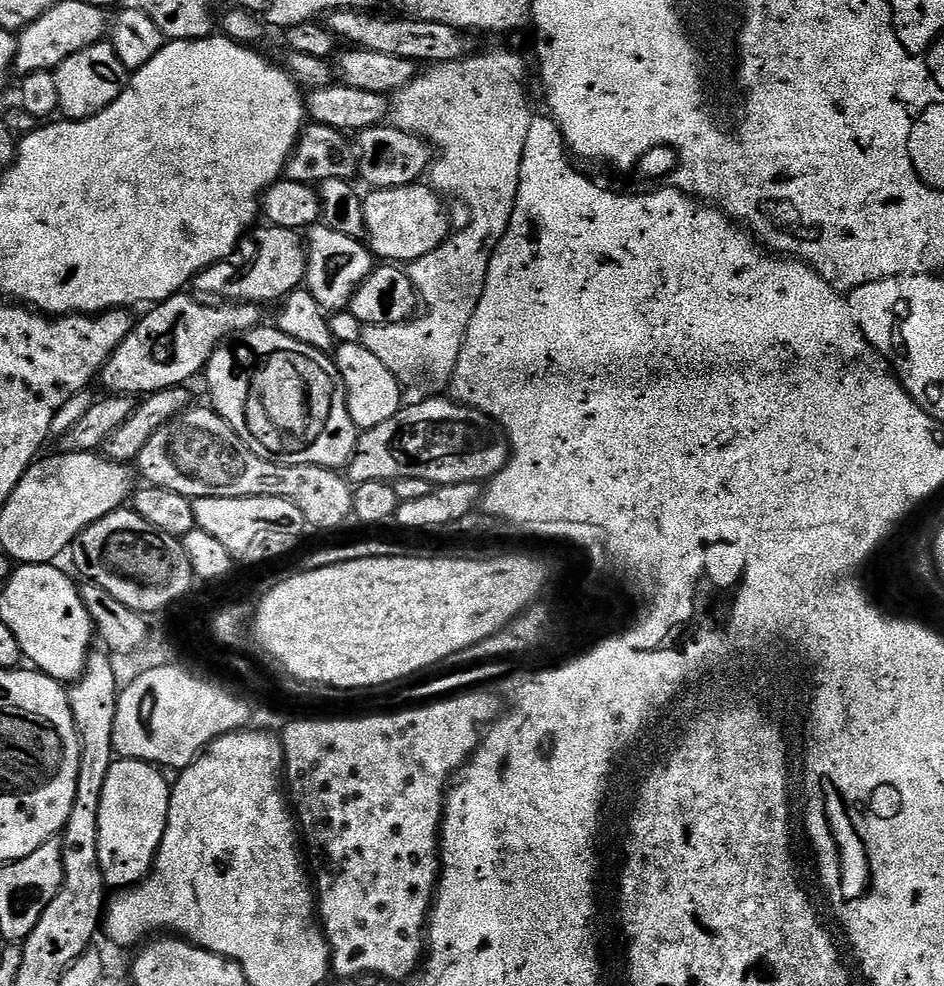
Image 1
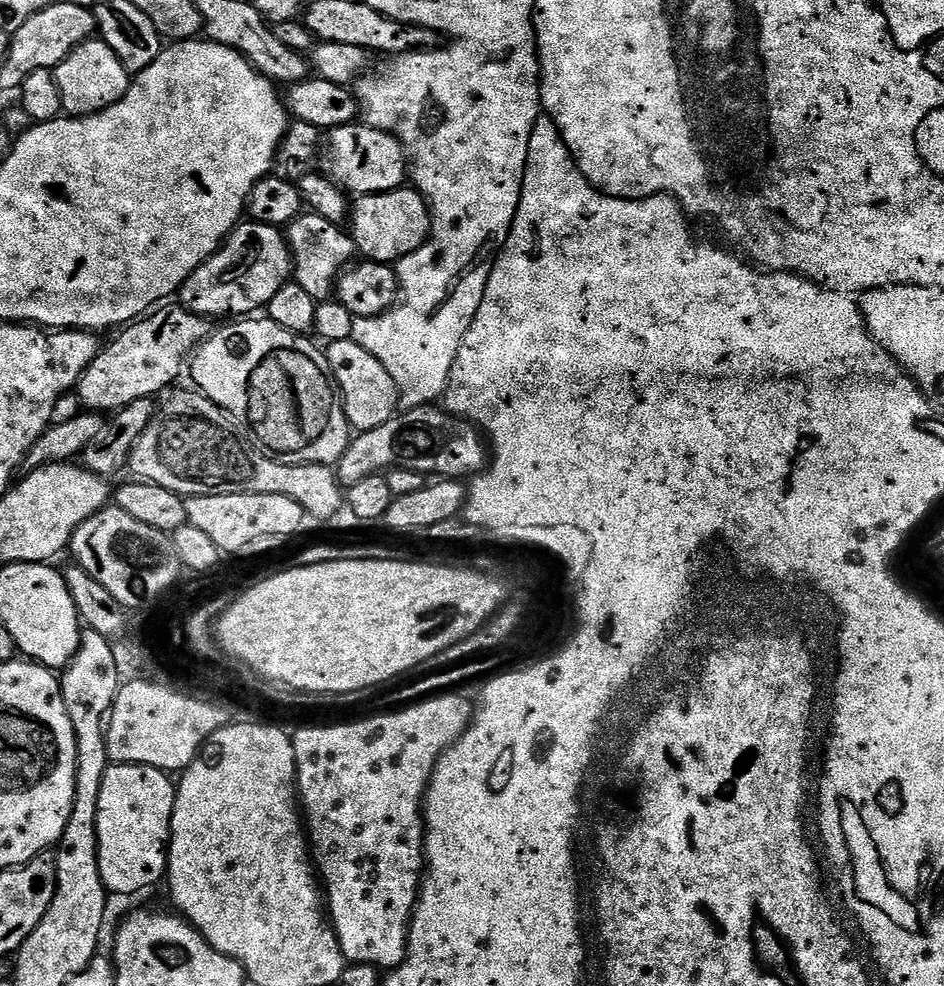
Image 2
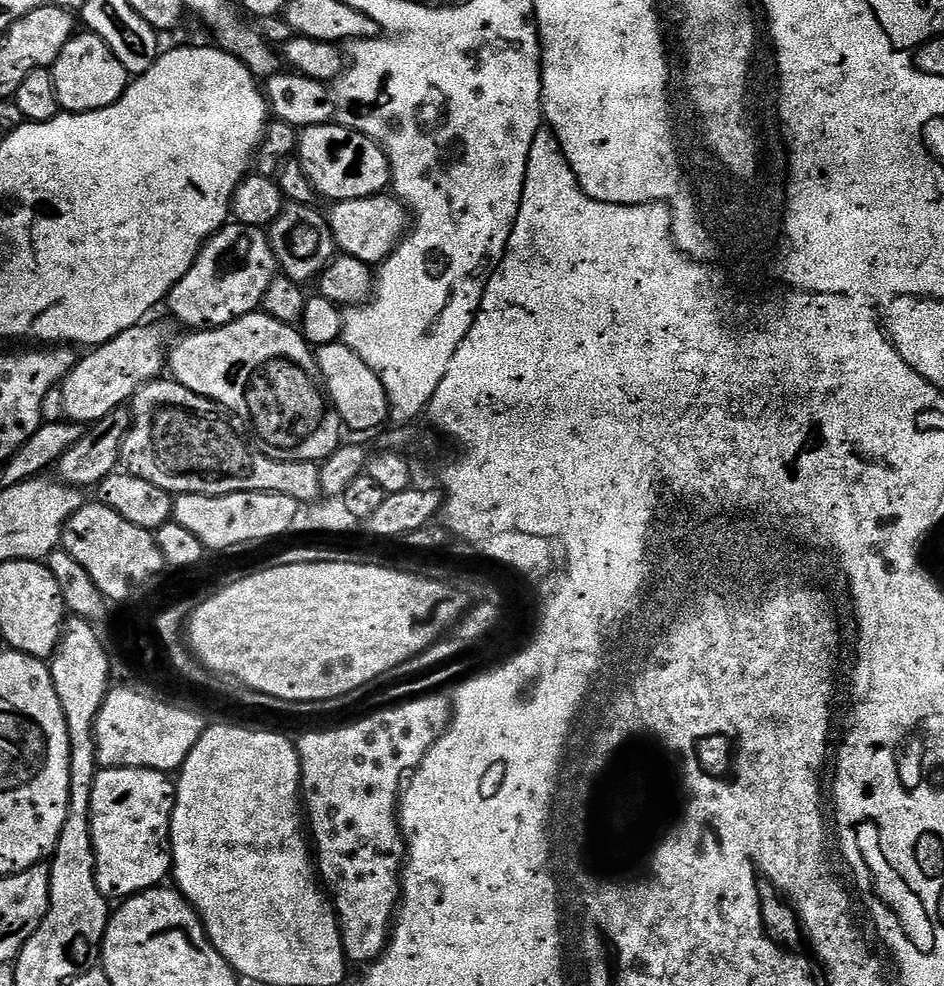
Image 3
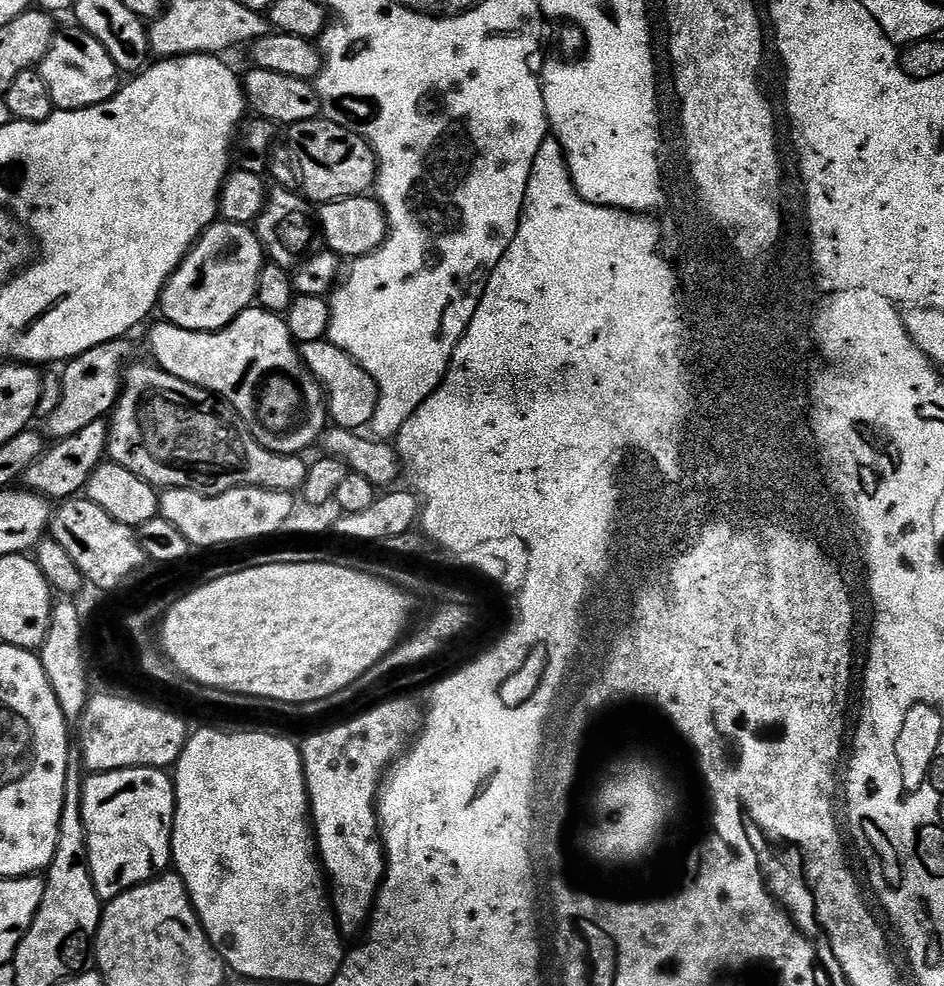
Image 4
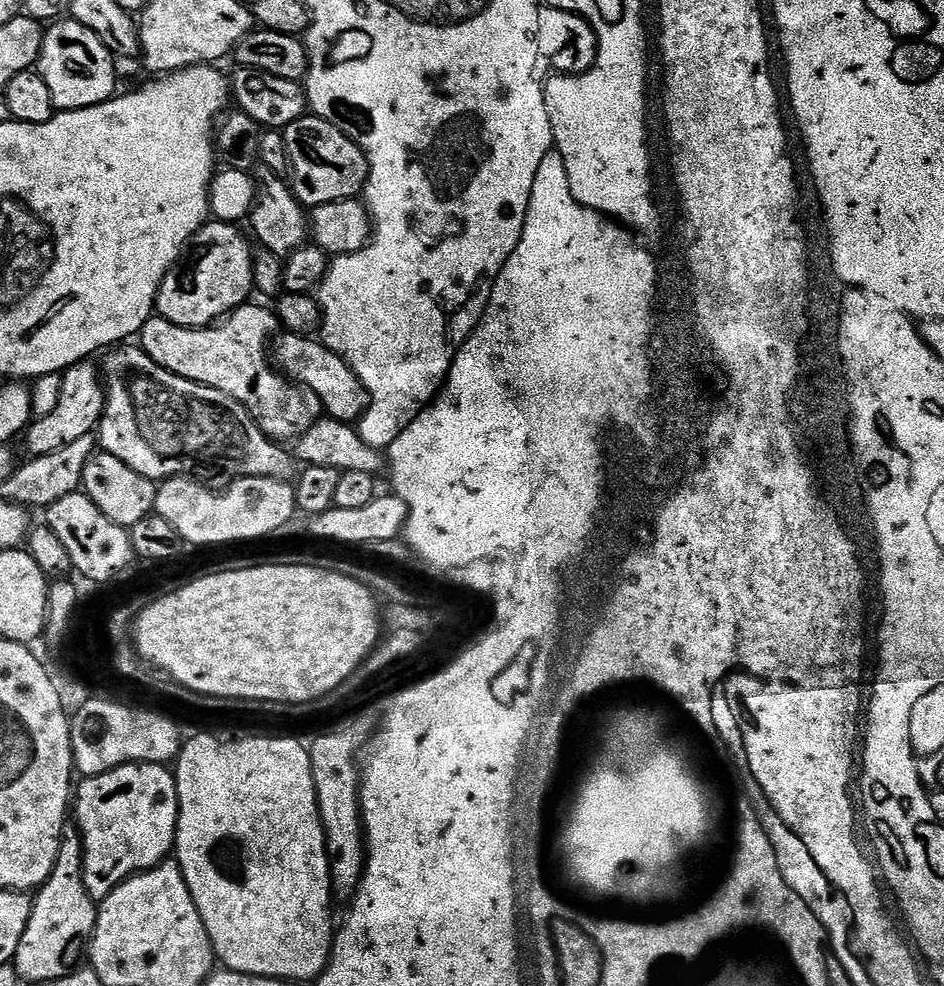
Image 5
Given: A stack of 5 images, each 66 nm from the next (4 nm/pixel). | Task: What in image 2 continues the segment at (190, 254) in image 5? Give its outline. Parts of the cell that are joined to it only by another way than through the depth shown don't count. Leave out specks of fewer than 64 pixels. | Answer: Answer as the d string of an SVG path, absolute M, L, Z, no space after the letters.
M241 222L224 239L214 255L205 264L198 266L198 270L194 270L192 277L180 287L178 300L183 307L205 318L244 318L249 314L259 313L256 312L259 308L260 311L267 309L270 298L274 298L274 294L278 294L278 290L282 290L282 286L289 283L293 276L292 251L288 249L285 233L269 224Z

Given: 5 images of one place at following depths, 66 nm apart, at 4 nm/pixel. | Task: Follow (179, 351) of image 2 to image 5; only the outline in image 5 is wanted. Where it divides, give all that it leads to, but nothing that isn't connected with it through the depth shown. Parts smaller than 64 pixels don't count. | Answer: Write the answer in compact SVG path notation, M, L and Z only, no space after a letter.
M91 359L71 364L62 373L62 395L58 397L58 406L54 406L51 414L35 417L23 433L22 441L28 447L29 457L50 454L50 450L58 450L77 438L89 435L99 425L100 416L104 413L104 397L106 384L102 379L99 367L92 365Z

